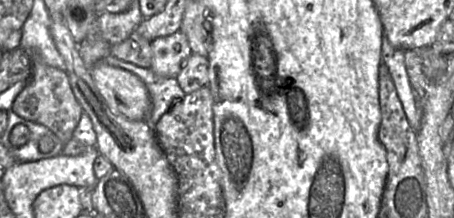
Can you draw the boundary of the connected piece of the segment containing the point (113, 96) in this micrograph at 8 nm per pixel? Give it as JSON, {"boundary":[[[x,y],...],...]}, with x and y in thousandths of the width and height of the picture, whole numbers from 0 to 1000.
{"boundary":[[[229,271],[198,312],[203,362],[244,509],[293,555],[326,555],[333,514],[333,450],[322,385],[300,344],[273,317],[240,298]]]}

